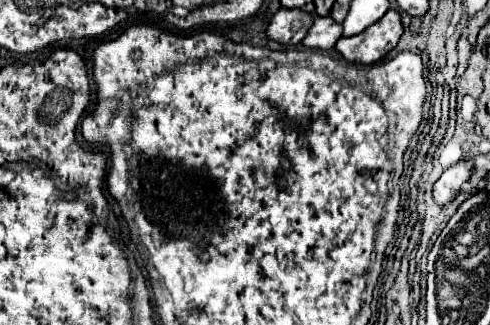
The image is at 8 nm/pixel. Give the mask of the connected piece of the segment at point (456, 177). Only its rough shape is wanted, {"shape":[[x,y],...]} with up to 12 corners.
{"shape":[[461,159],[437,179],[433,199],[441,207],[457,197],[473,169]]}

